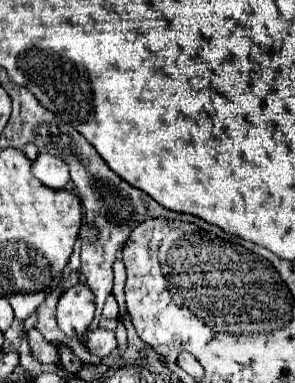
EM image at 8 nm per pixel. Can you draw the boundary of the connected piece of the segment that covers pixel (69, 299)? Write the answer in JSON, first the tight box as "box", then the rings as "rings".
{"box":[57,283,95,337],"rings":[[[83,283],[67,289],[59,297],[57,323],[69,337],[81,337],[89,329],[93,313],[95,313],[95,295]]]}

